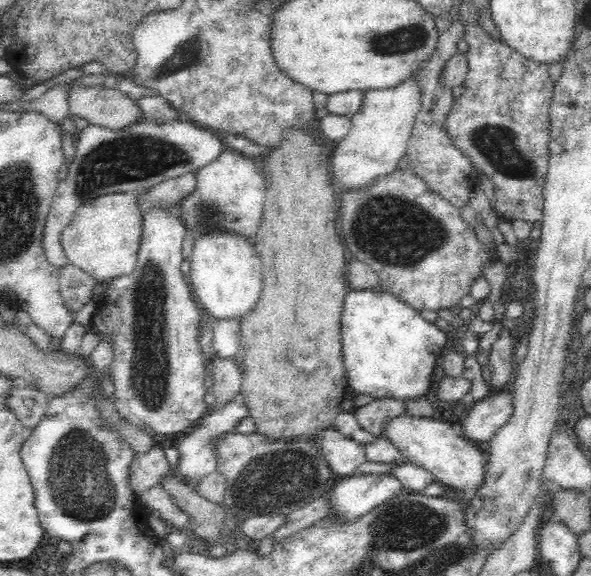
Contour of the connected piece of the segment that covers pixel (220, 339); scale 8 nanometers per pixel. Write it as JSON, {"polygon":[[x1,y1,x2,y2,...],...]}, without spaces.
{"polygon":[[226,317,211,320,214,349,218,357,234,357,241,345,241,319]]}

